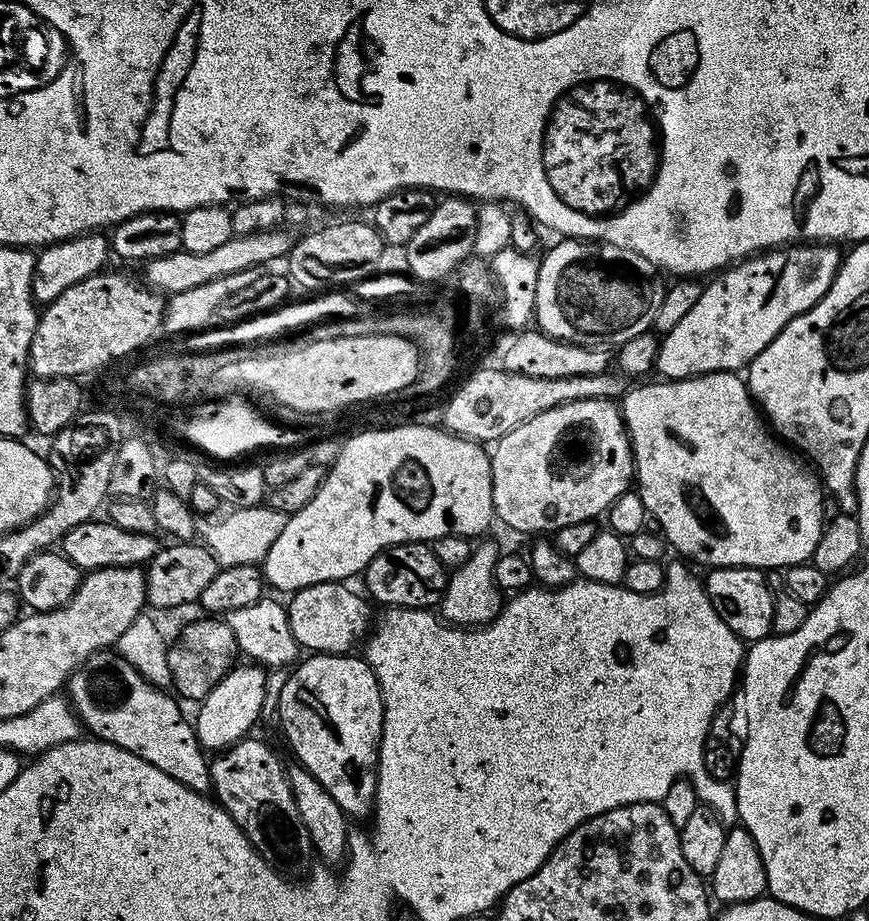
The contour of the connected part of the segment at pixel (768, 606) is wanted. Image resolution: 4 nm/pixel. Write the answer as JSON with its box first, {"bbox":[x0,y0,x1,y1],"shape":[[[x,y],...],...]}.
{"bbox":[706,566,774,642],"shape":[[[730,566],[729,568],[708,568],[706,579],[706,594],[718,610],[718,618],[726,622],[730,630],[741,642],[764,640],[773,635],[774,622],[774,588],[768,585],[763,571],[758,568],[743,568]]]}

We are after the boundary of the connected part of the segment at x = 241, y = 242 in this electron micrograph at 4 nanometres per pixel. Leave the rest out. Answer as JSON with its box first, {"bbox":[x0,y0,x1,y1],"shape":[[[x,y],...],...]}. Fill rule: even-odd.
{"bbox":[143,230,294,294],"shape":[[[285,230],[262,231],[250,233],[248,236],[233,235],[230,242],[223,243],[215,250],[206,250],[204,254],[196,254],[194,252],[179,251],[172,256],[159,256],[156,260],[149,260],[143,267],[144,276],[149,280],[153,289],[159,290],[164,294],[173,292],[181,292],[182,290],[194,290],[194,286],[202,286],[206,282],[214,282],[214,278],[222,278],[223,276],[233,277],[236,272],[244,272],[247,268],[256,268],[259,264],[264,264],[267,260],[276,260],[287,257],[291,252],[294,243],[294,236]]]}

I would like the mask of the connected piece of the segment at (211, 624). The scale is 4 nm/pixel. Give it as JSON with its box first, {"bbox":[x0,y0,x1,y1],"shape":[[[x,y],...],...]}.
{"bbox":[167,616,239,702],"shape":[[[203,616],[188,624],[182,630],[179,639],[169,647],[167,654],[170,682],[176,688],[175,693],[181,699],[184,697],[193,702],[203,700],[213,686],[235,665],[239,652],[234,632],[225,619]]]}

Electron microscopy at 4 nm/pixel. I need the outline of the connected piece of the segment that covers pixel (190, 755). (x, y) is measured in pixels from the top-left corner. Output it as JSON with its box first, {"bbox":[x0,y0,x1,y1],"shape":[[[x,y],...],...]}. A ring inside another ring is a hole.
{"bbox":[66,650,212,794],"shape":[[[112,650],[96,653],[93,672],[81,666],[68,677],[66,696],[72,711],[97,740],[107,740],[135,756],[141,756],[150,766],[158,766],[170,778],[205,794],[212,792],[210,760],[196,737],[193,721],[184,717],[176,705],[177,697],[164,693],[163,687],[149,684],[145,676],[123,656]]]}

